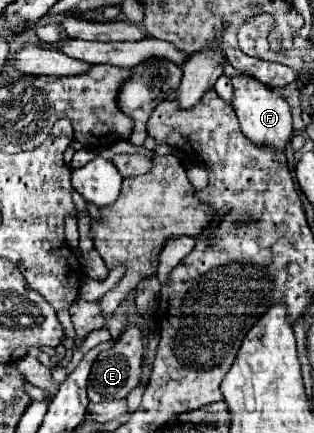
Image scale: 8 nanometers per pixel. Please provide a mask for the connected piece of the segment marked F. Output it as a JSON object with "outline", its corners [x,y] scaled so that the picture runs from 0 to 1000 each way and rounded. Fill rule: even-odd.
{"outline":[[[764,173],[739,178],[745,192],[745,256],[764,275],[771,307],[822,339],[854,339],[860,349],[904,349],[924,316],[930,316],[930,266],[924,247],[904,229],[892,229],[860,201],[834,196],[828,187]]]}

